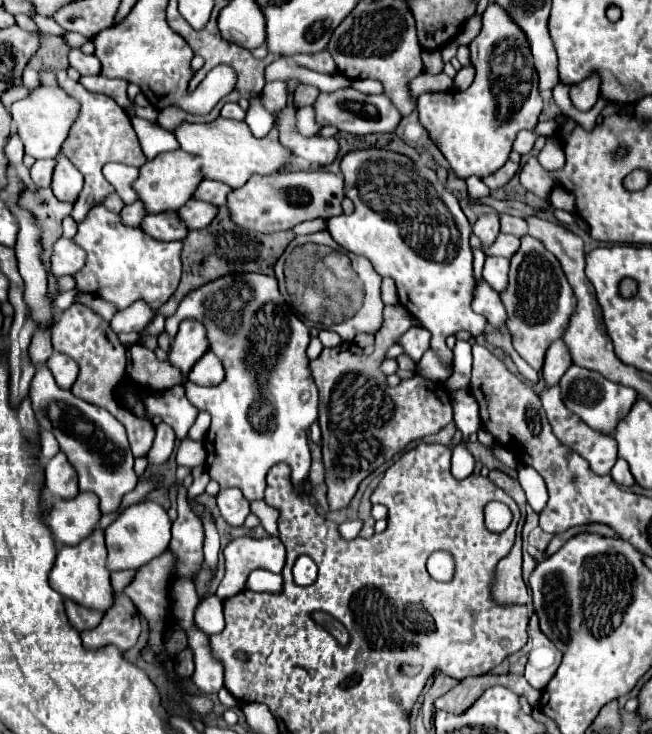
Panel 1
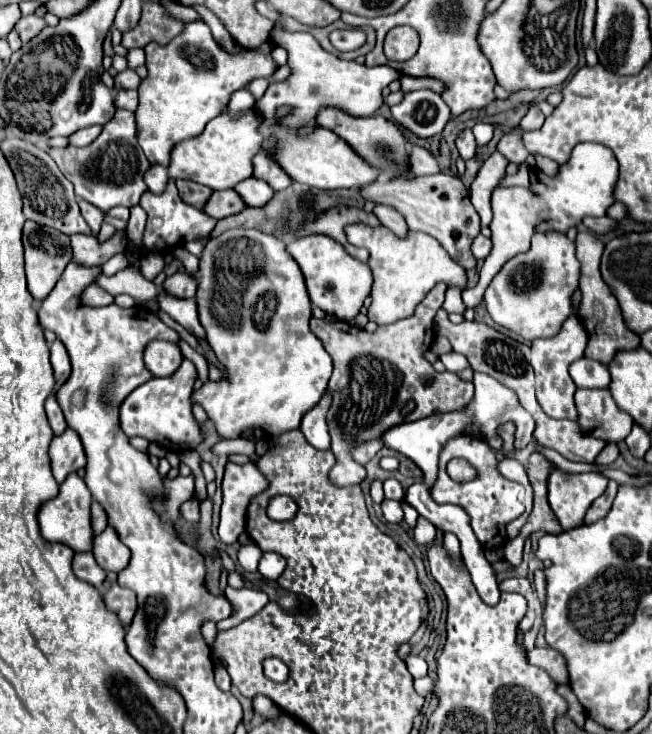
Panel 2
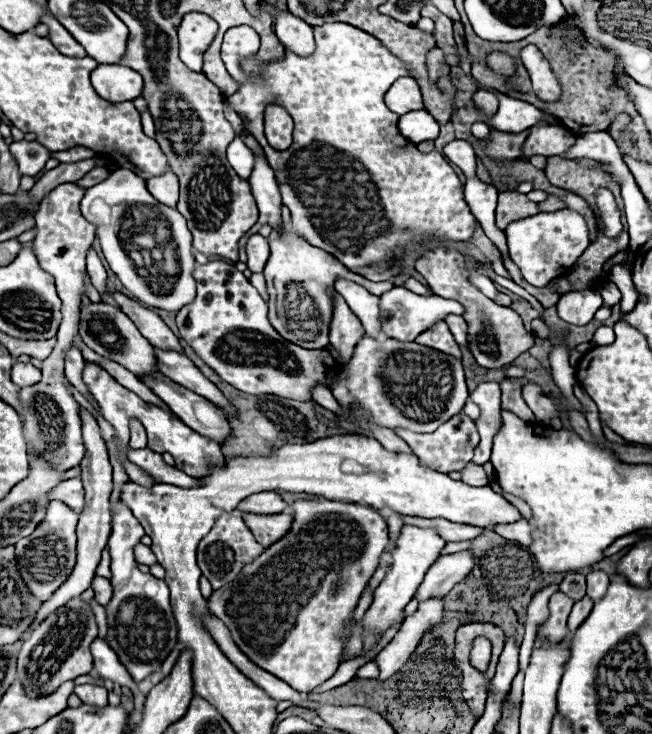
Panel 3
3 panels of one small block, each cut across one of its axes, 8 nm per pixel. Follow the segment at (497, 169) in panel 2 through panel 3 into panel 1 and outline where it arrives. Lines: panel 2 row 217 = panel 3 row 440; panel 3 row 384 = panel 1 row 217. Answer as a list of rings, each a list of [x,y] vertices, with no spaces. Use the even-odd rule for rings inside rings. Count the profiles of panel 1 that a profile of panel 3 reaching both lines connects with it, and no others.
[[[490,212],[490,214],[482,214],[476,222],[474,222],[474,234],[484,242],[484,244],[492,244],[496,240],[500,232],[500,222],[498,222],[498,214]]]

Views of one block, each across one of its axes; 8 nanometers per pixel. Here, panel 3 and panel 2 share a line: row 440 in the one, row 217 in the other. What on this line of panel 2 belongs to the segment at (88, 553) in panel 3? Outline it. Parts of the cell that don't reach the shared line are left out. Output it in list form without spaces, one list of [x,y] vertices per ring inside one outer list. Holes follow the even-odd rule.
[[[80,200],[80,210],[82,210],[82,216],[84,216],[84,220],[88,222],[92,234],[96,236],[98,230],[100,230],[100,224],[102,224],[102,220],[104,220],[104,212],[102,212],[100,208],[84,202],[84,200]]]

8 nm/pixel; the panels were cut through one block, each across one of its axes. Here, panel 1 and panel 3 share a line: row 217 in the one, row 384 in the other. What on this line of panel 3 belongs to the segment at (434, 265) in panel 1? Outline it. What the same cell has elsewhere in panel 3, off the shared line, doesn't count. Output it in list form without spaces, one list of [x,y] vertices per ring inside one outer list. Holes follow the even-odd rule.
[[[364,336],[354,350],[354,356],[348,364],[346,372],[338,374],[338,384],[332,386],[332,392],[342,408],[352,412],[352,400],[360,404],[362,412],[370,412],[374,422],[384,428],[408,428],[412,432],[434,432],[444,420],[452,418],[460,412],[468,398],[468,388],[464,380],[464,368],[460,360],[452,360],[452,356],[444,356],[432,348],[424,348],[416,342],[400,342],[394,338],[368,338]]]

